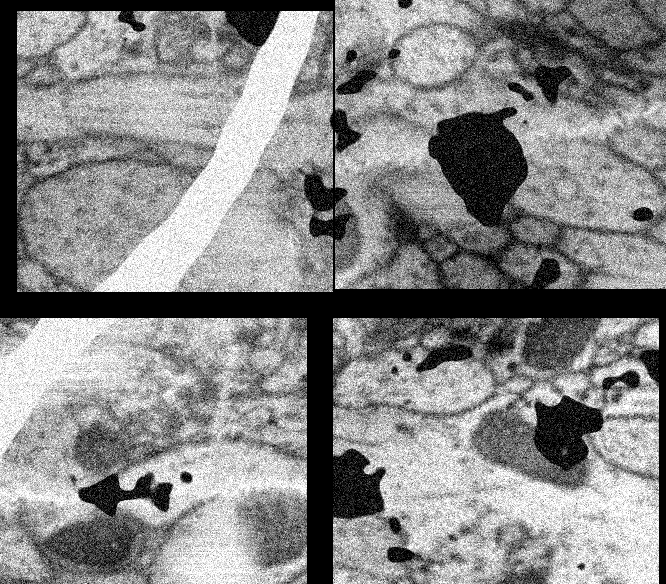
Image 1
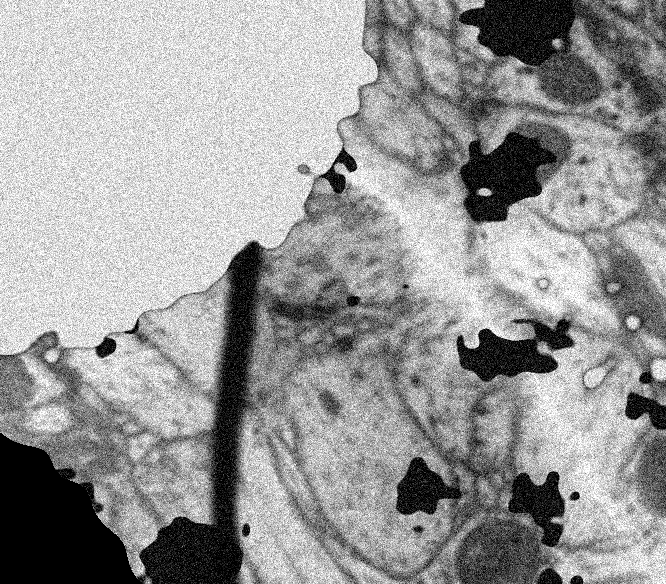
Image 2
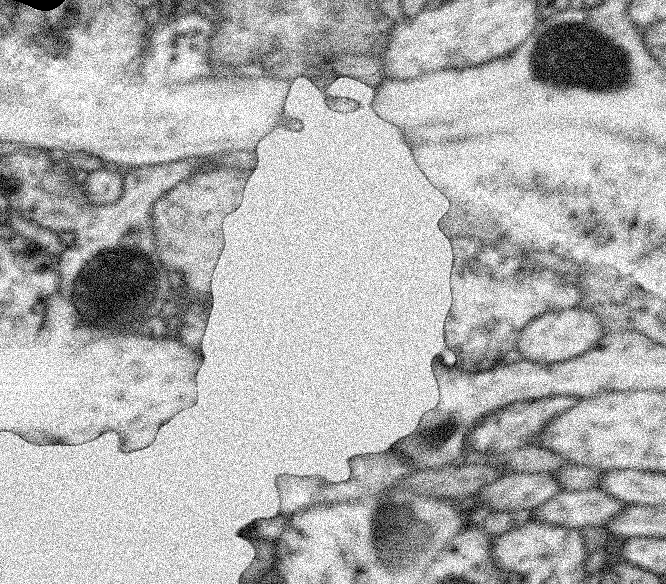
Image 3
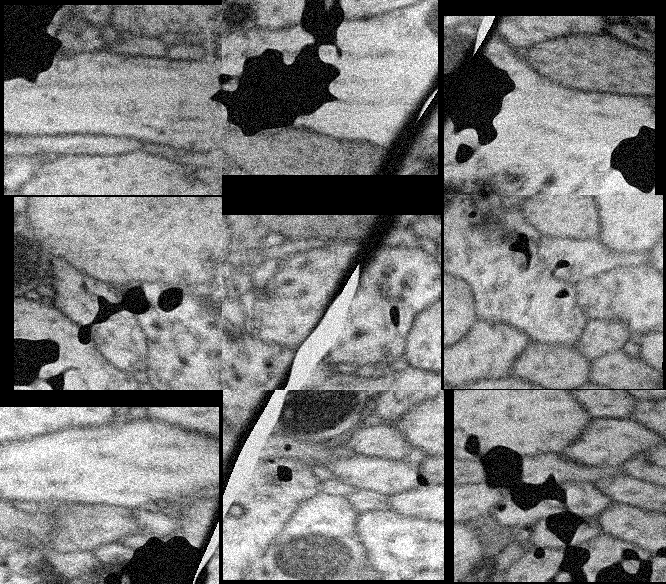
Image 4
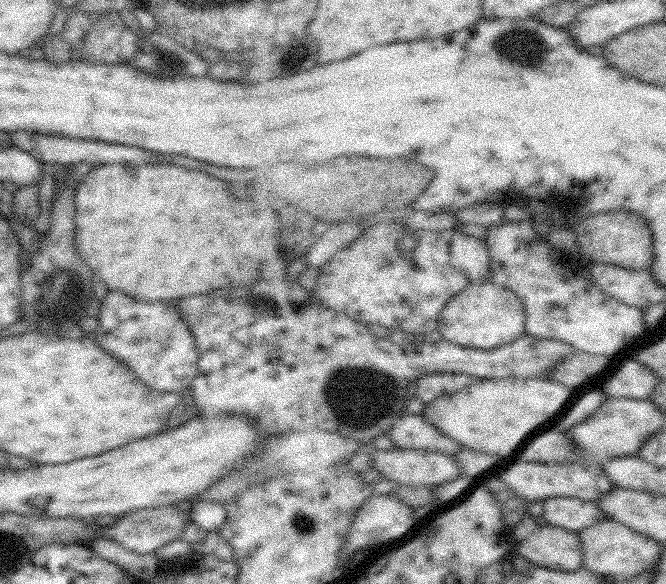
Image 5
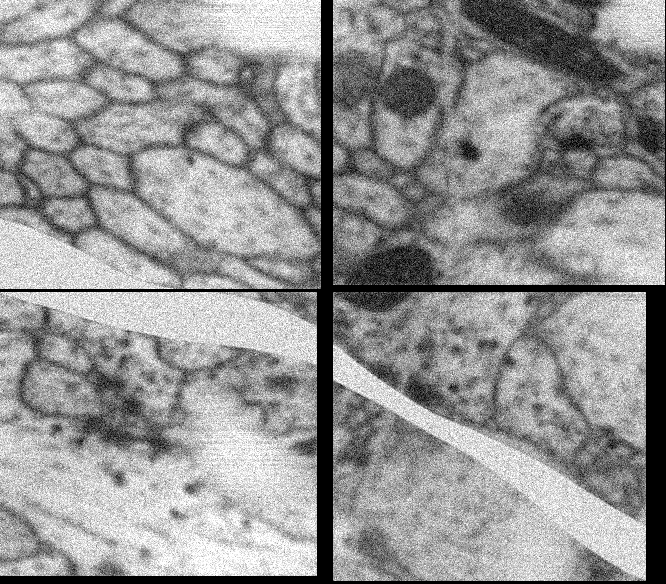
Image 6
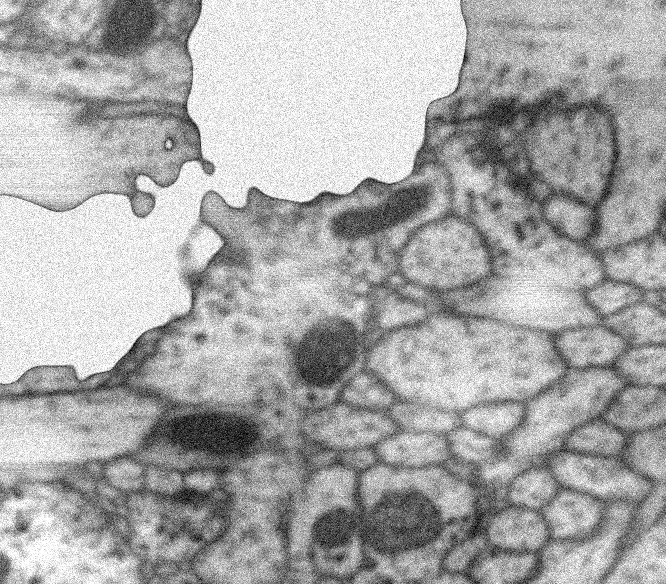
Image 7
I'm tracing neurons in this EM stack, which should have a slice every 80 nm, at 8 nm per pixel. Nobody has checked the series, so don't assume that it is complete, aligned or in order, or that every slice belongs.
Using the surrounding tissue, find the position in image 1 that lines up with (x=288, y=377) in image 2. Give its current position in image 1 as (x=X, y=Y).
(x=294, y=240)

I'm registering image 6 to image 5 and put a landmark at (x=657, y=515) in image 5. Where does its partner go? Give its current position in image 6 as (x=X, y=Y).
(x=104, y=42)

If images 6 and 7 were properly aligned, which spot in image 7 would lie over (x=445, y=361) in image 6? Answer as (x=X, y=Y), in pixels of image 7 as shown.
(x=227, y=294)

